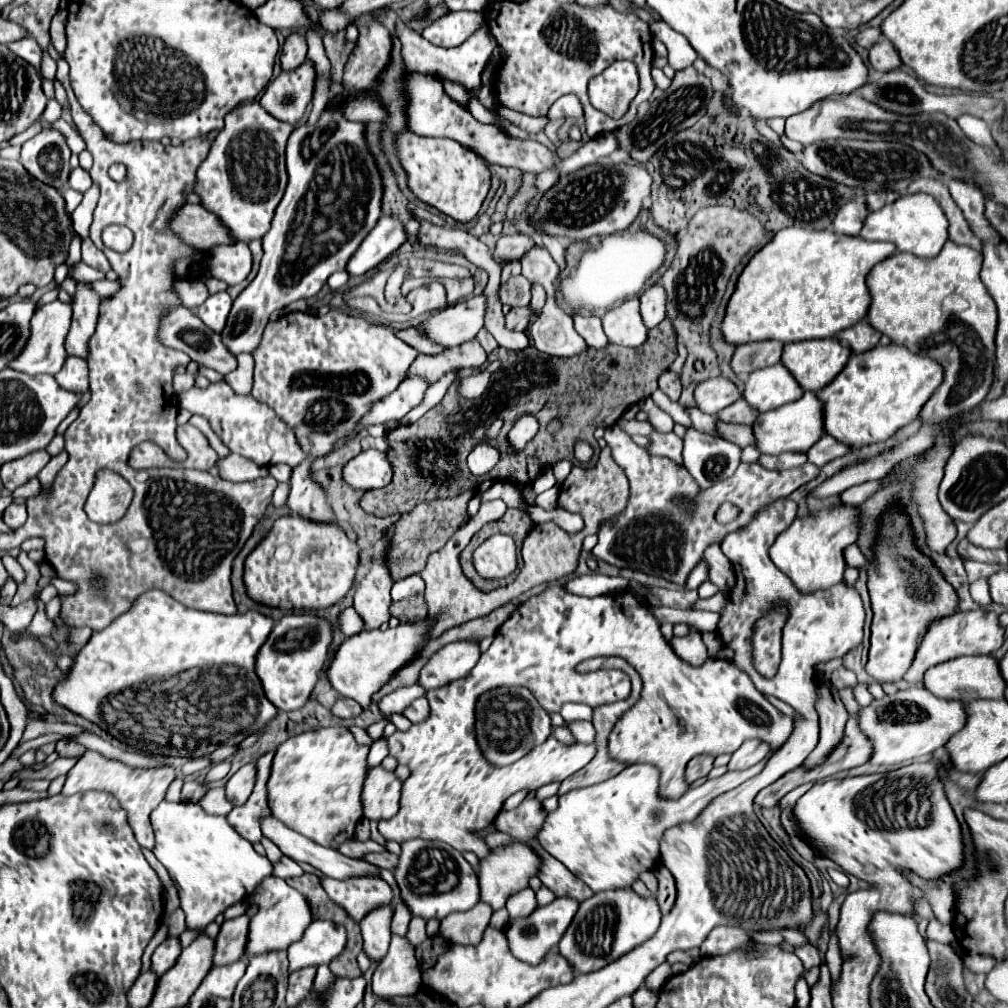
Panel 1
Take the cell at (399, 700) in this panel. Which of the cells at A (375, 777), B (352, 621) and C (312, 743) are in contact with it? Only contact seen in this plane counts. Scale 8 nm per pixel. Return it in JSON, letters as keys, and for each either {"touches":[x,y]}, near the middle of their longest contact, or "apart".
{"A":"apart","B":"apart","C":"apart"}

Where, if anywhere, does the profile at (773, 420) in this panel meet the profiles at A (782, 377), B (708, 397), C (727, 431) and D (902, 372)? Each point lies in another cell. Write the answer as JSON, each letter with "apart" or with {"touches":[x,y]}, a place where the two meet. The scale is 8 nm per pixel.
{"A":{"touches":[783,404]},"B":"apart","C":{"touches":[753,435]},"D":{"touches":[823,410]}}

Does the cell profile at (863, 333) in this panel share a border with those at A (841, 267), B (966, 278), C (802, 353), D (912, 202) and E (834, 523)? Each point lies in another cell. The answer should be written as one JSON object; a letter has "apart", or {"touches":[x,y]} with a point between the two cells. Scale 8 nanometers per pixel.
{"A":{"touches":[850,326]},"B":{"touches":[873,326]},"C":{"touches":[844,343]},"D":"apart","E":"apart"}

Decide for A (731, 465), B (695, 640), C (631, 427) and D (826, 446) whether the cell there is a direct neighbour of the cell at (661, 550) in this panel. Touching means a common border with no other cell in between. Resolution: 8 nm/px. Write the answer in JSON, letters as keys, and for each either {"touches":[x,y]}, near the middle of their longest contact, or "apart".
{"A":{"touches":[714,482]},"B":"apart","C":{"touches":[623,430]},"D":{"touches":[814,464]}}

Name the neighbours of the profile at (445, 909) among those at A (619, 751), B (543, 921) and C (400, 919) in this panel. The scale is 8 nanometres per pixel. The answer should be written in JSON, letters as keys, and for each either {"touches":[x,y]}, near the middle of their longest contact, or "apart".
{"A":{"touches":[430,840]},"B":"apart","C":{"touches":[407,908]}}

